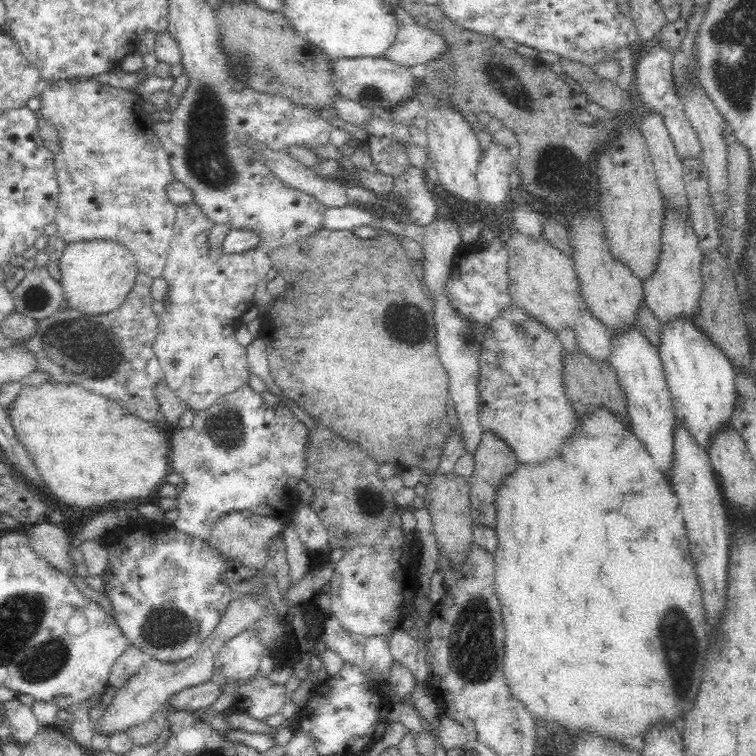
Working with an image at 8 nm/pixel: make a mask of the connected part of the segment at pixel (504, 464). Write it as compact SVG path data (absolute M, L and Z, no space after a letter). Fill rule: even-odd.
M482 430L482 440L478 444L478 450L474 452L474 472L468 479L470 490L470 509L472 509L473 524L478 526L496 526L496 493L502 484L504 478L508 476L508 472L516 470L516 455L511 451L511 448L496 436L493 432Z

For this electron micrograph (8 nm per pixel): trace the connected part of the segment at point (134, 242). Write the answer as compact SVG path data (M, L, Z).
M56 80L47 83L40 94L40 114L49 120L60 135L60 152L54 154L56 178L60 189L55 222L56 235L66 244L90 240L112 240L134 253L139 273L153 280L163 277L167 253L174 236L177 206L170 202L166 187L174 181L169 156L152 132L153 120L144 111L144 99L135 91L110 86L97 80L78 82Z

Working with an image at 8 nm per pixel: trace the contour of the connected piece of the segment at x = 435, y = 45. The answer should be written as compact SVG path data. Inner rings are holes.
M401 6L394 7L400 22L396 40L384 57L404 67L428 64L440 54L446 54L448 45L438 33L416 24L412 16Z

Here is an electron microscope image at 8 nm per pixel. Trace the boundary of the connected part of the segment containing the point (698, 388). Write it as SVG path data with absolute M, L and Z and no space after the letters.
M672 318L661 325L658 350L675 416L699 447L708 451L712 436L730 422L736 404L734 368L710 336L700 332L695 322L687 318Z

